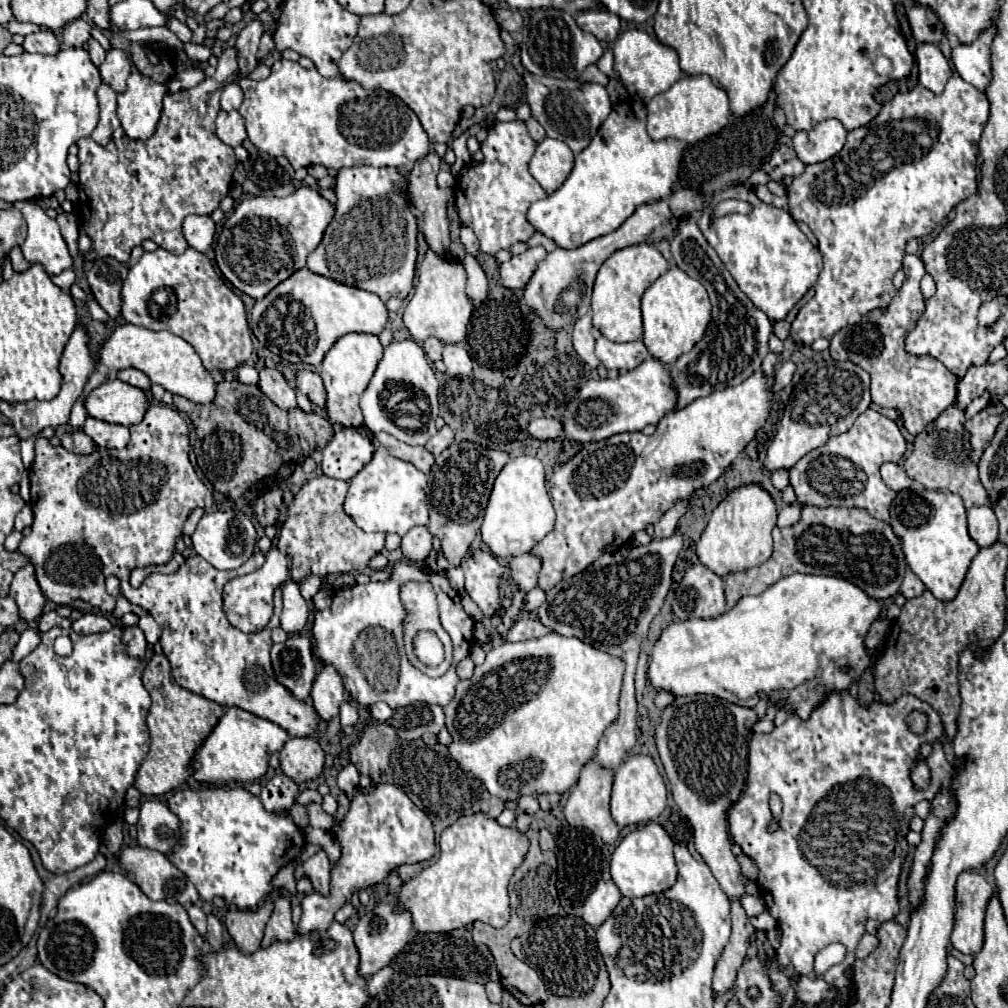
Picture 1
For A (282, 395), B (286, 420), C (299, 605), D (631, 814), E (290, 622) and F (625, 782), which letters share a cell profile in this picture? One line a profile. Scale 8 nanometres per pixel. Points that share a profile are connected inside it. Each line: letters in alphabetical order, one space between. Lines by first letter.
A
B
C E
D F

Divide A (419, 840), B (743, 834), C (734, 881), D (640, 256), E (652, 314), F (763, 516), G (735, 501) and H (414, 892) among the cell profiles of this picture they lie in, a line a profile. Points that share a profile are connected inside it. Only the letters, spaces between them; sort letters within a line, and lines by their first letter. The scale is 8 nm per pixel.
A
B
C
D
E
F G
H

